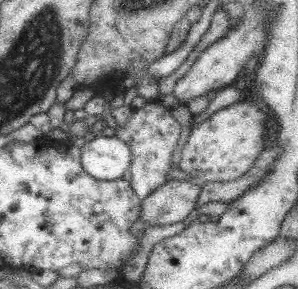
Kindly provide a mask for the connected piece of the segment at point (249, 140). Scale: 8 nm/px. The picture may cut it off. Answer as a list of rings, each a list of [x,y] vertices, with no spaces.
[[[244,98],[232,106],[218,110],[211,118],[203,121],[192,129],[188,142],[182,148],[182,160],[177,167],[190,174],[194,182],[203,186],[207,182],[228,182],[234,180],[250,171],[257,157],[264,151],[264,125],[266,125],[266,114],[255,106],[249,98]]]

